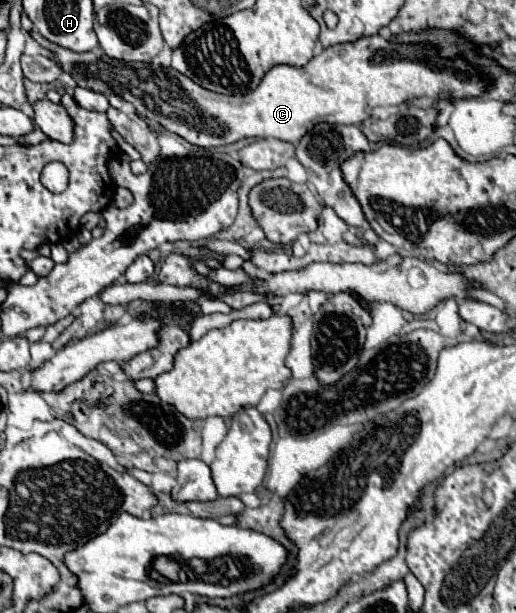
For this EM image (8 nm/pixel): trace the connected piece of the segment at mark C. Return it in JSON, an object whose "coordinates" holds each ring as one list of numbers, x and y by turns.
{"coordinates":[[32,32,32,36,50,48,56,54,56,60,62,64,62,70,76,76,78,86,90,88,94,92,102,94,120,94,124,100,132,102,138,110,138,114,154,118,160,122,168,132,174,132,188,140,194,146,212,148,212,146,224,146,234,144,242,138,278,138,284,142,296,144,310,128,314,128,320,122,328,124,362,124,376,106,398,106,404,104,410,98,432,98,440,100,440,94,448,94,448,98,476,98,488,92,488,88,494,84,492,78,486,78,482,70,474,68,468,60,462,56,456,58,442,58,438,52,438,46,420,42,420,44,398,44,384,40,382,36,366,36,356,42,348,44,336,44,330,48,324,48,318,56,314,56,306,66,294,68,294,66,274,66,260,86,244,96,224,96,210,92,198,84,194,84,188,76,176,72,174,68,160,68,144,62,122,62,112,60,108,56,96,56,92,52,72,52,60,46,50,44,46,38,42,38,38,32]]}

